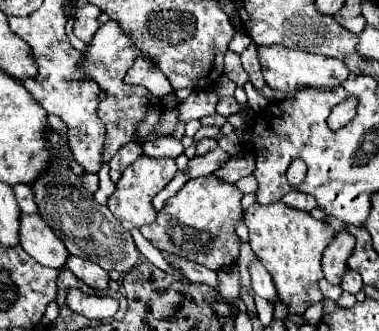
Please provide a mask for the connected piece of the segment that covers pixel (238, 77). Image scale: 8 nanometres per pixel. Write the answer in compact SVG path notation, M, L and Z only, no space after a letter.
M226 52L224 56L224 76L228 76L236 86L244 86L248 82L248 74L240 64L240 54Z

